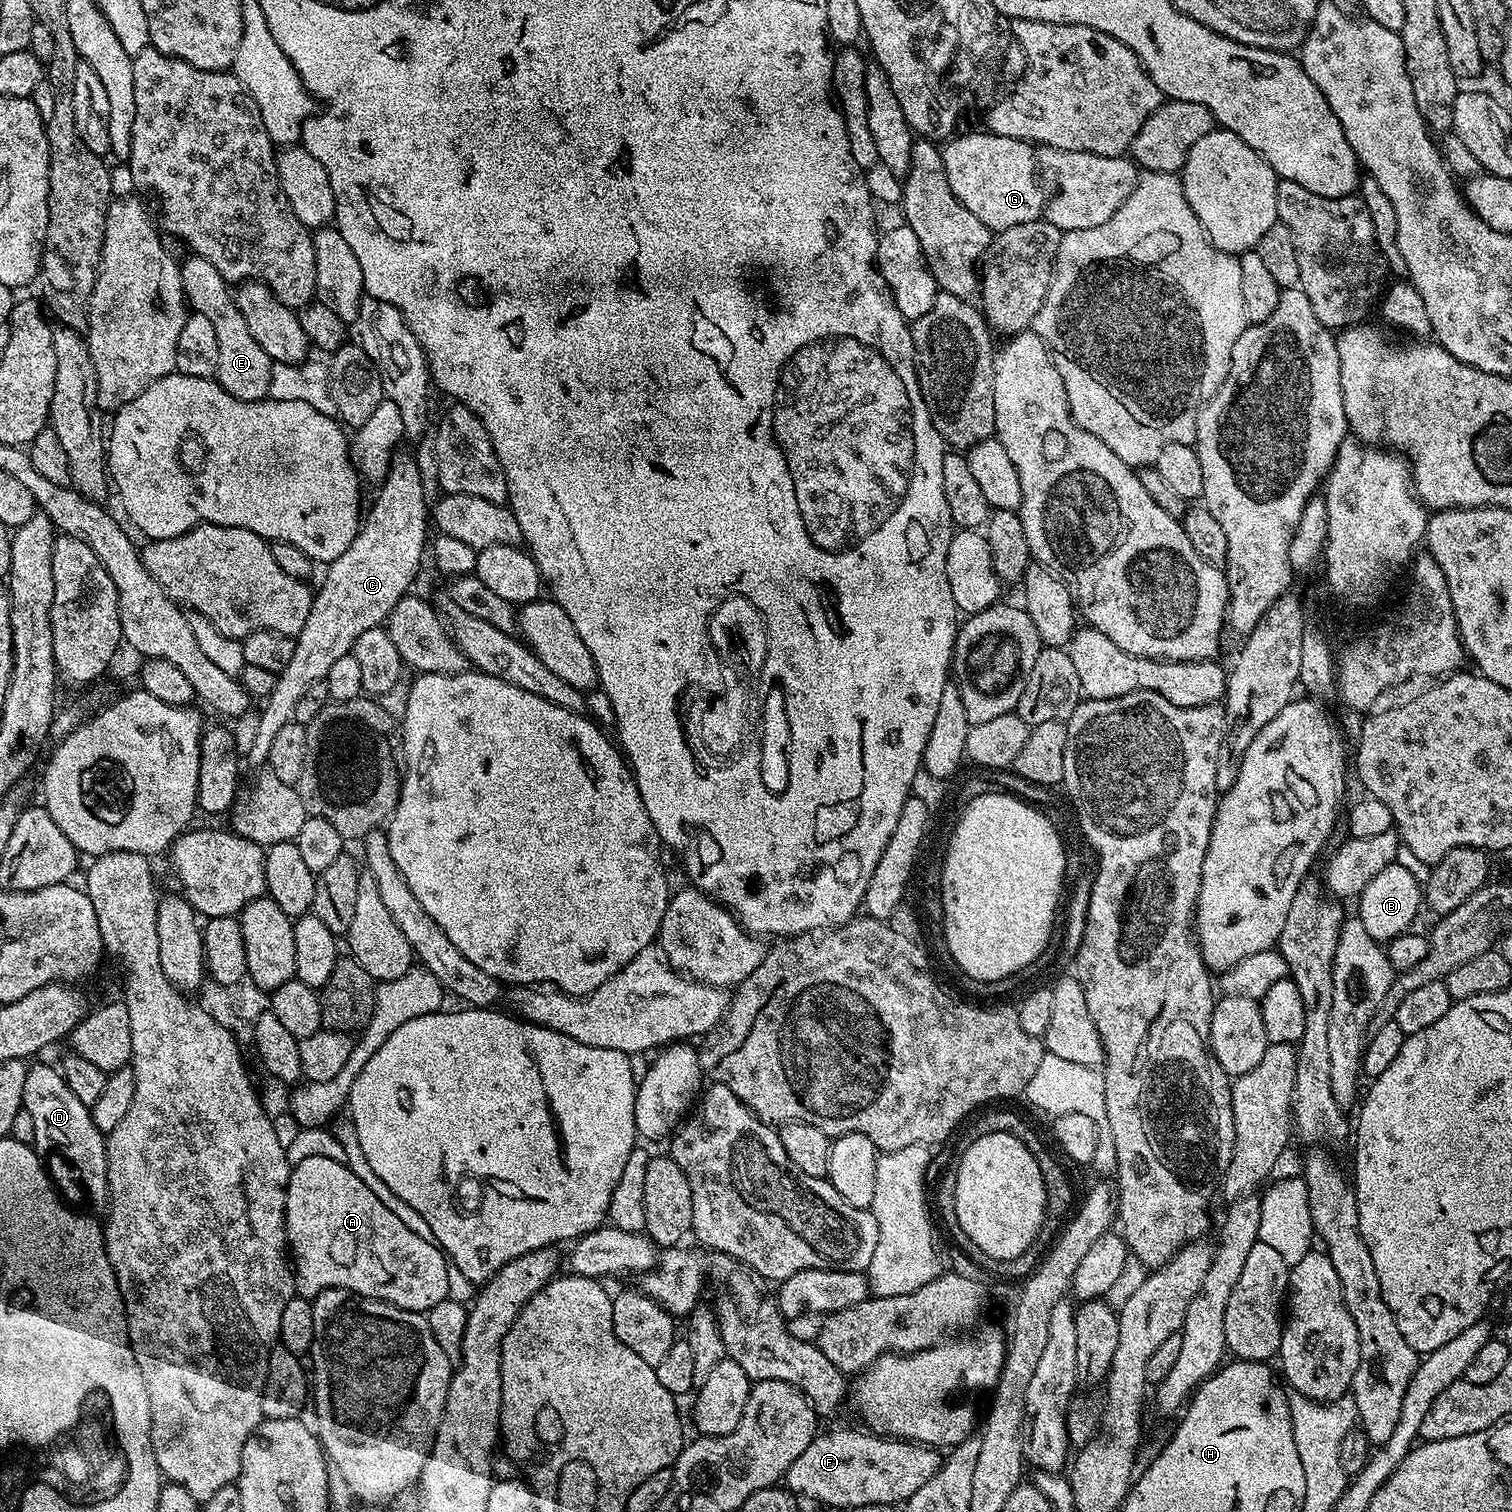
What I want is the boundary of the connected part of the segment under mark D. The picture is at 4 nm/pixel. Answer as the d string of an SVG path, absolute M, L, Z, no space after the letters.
M32 1064L26 1074L26 1086L22 1089L23 1108L34 1122L36 1144L41 1149L53 1148L60 1156L72 1163L80 1175L80 1184L88 1196L100 1206L108 1203L108 1159L106 1158L106 1136L92 1121L89 1105L74 1098L74 1090L66 1086L59 1067L48 1064Z

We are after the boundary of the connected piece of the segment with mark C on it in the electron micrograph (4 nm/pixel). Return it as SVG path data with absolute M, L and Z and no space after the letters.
M397 455L388 465L388 476L379 485L380 493L372 504L372 509L367 509L363 517L363 527L360 533L350 542L346 554L339 556L337 560L327 565L328 573L320 584L320 589L315 589L310 614L306 614L306 626L294 637L290 662L276 677L274 690L263 701L264 708L259 709L258 734L250 750L246 754L246 760L252 770L267 765L270 745L274 742L274 734L282 730L284 724L293 723L292 715L298 698L314 682L324 680L326 674L330 674L330 666L338 662L338 658L349 655L362 634L371 628L379 628L387 621L388 615L396 609L396 604L403 596L409 595L412 583L420 572L420 563L426 560L426 545L429 543L427 528L430 528L430 500L424 497L424 480L420 477L420 468L408 456Z

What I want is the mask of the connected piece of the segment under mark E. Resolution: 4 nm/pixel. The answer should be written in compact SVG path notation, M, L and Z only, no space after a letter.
M195 254L189 255L189 257L188 261L183 261L180 264L182 290L187 307L192 312L202 314L202 318L206 318L214 325L214 334L218 337L218 366L215 379L234 398L246 402L265 399L270 390L270 374L274 361L268 357L266 350L262 350L262 346L258 346L258 342L254 342L254 334L250 334L250 326L246 326L246 318L242 318L242 310L238 310L236 297L229 281L224 280L222 274L218 274L218 270L214 270L214 266L210 266L210 262L206 262L206 258Z

